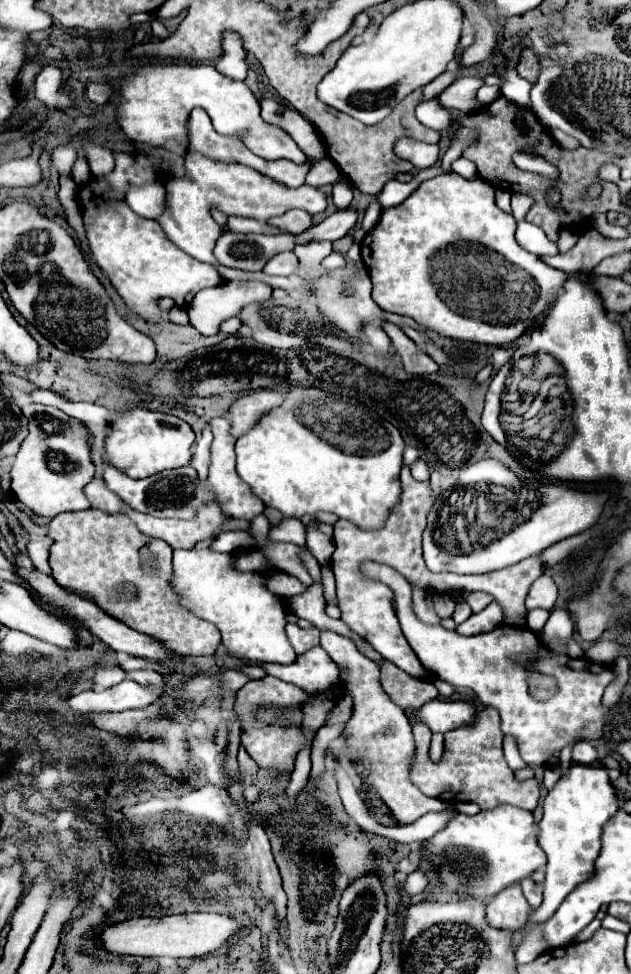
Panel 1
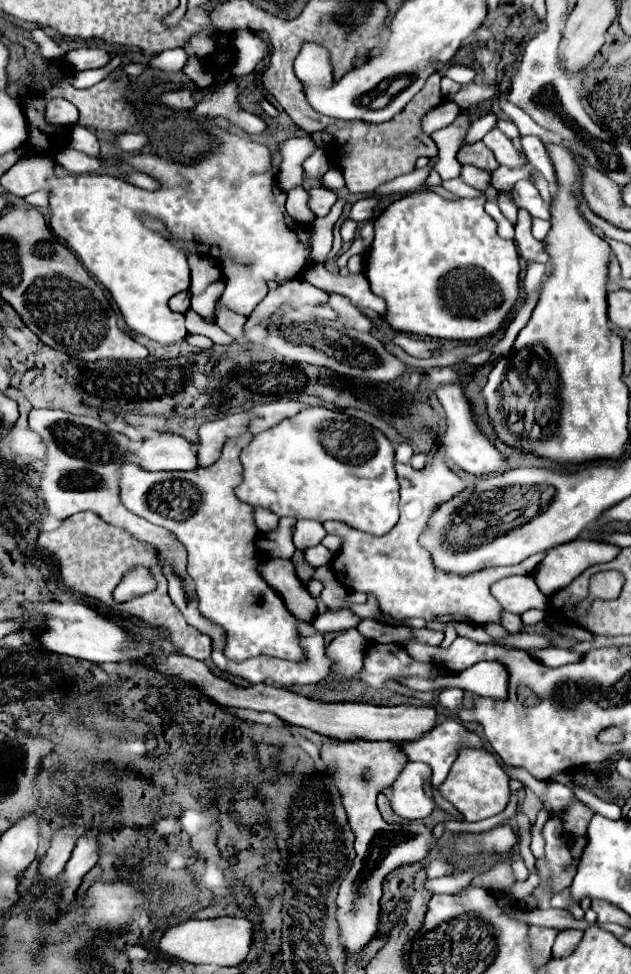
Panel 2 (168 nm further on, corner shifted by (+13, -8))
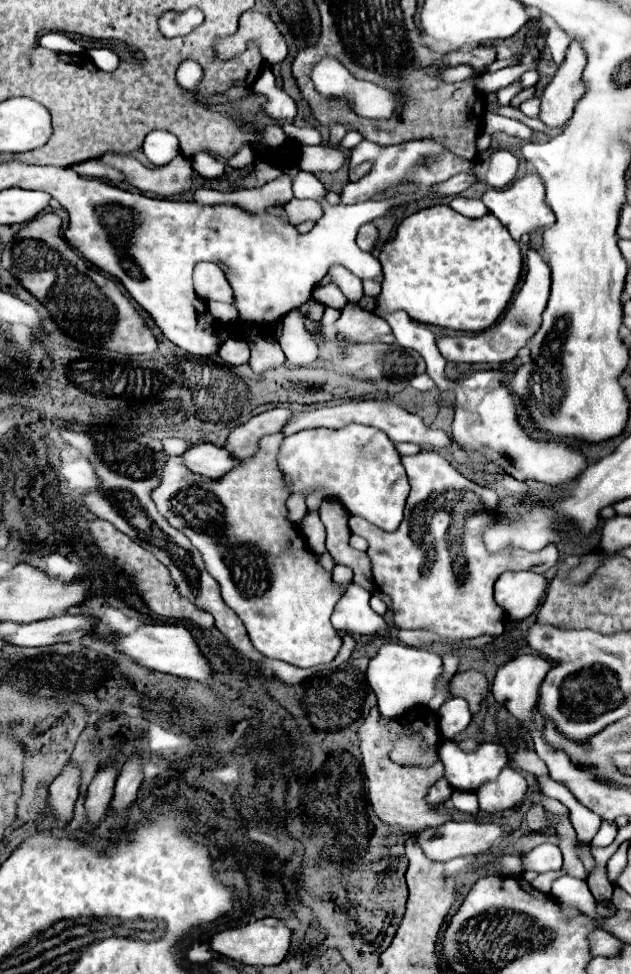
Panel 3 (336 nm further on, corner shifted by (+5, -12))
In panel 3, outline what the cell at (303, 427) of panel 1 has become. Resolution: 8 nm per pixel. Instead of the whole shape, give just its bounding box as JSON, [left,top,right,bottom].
[278,424,410,532]

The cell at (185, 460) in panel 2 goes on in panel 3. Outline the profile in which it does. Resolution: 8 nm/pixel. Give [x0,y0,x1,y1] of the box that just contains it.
[182,442,238,478]

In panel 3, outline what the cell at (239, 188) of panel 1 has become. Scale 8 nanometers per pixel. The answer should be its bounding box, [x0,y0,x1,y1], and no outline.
[340,140,474,204]

